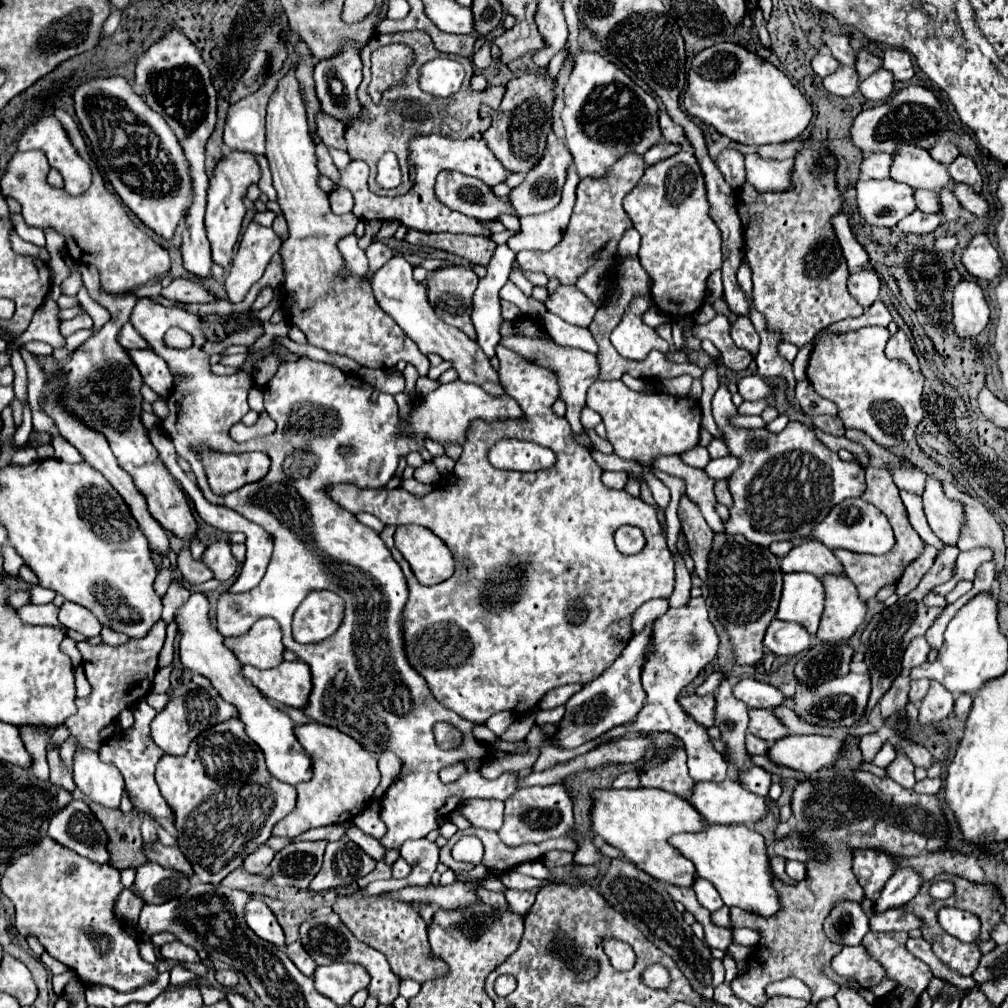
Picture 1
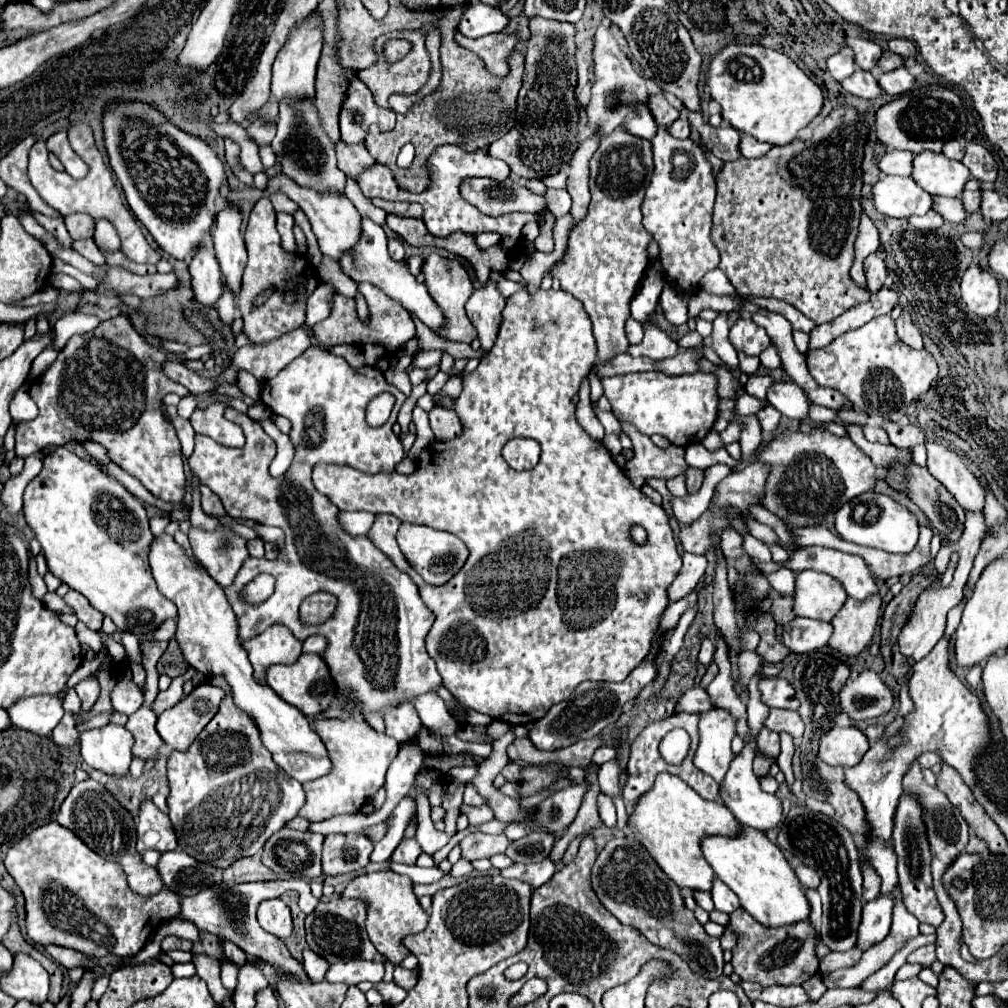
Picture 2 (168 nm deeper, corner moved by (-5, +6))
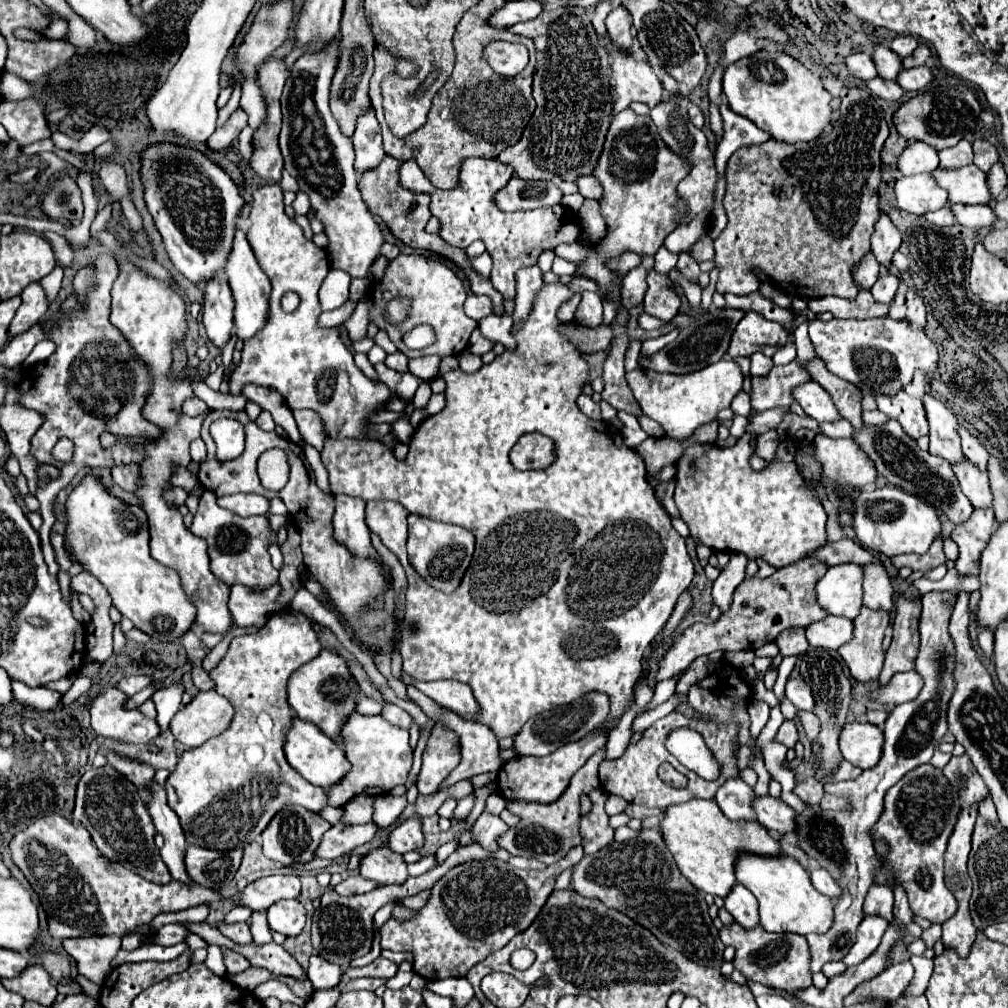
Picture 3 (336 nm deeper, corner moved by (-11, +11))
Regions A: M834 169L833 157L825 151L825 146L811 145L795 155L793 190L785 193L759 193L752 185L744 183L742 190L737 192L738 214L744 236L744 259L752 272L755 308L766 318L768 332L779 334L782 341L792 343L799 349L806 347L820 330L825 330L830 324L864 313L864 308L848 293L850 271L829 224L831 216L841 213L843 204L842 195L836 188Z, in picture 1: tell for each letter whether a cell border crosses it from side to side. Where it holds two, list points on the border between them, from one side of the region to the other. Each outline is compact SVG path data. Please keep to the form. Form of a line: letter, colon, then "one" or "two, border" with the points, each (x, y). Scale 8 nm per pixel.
A: one

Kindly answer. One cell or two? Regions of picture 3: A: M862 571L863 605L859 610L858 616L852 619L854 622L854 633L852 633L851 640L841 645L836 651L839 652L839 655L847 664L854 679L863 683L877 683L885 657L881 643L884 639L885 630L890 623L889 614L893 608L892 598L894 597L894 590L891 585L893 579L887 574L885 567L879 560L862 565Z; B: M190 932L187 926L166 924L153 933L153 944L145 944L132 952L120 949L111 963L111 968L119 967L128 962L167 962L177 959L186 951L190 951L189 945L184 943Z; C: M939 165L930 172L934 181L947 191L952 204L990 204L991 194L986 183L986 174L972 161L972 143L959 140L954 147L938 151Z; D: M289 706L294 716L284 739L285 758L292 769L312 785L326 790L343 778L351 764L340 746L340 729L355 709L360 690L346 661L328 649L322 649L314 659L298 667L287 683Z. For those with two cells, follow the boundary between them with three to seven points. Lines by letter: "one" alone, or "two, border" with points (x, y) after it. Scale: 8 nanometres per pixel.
A: two, border (863, 605), (865, 604), (870, 608), (883, 608), (889, 612)
B: two, border (153, 943), (161, 945), (183, 943)
C: two, border (971, 161), (962, 167), (942, 168), (937, 166)
D: two, border (294, 714), (315, 724), (337, 742)

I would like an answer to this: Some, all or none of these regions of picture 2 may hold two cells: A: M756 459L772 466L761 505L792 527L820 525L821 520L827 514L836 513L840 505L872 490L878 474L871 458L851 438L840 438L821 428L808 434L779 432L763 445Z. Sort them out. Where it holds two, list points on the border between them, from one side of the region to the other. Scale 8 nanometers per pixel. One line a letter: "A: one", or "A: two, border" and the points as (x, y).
A: one

